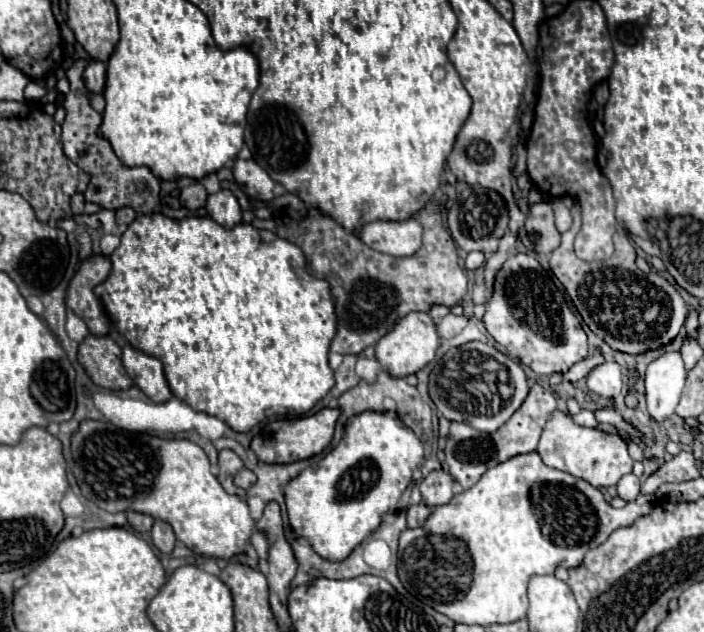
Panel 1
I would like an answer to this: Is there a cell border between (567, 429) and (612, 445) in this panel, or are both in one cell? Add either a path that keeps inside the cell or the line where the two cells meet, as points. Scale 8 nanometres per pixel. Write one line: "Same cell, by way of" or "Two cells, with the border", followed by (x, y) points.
Same cell, by way of (593, 453)

